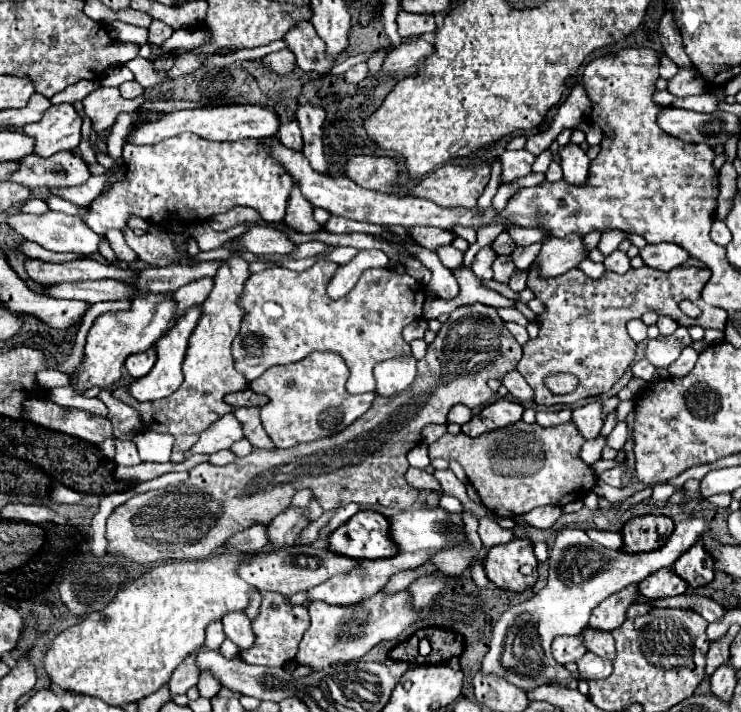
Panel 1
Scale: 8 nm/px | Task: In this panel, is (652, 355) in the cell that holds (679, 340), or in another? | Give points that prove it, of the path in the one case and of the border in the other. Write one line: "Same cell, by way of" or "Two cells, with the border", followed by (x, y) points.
Same cell, by way of (666, 348)

